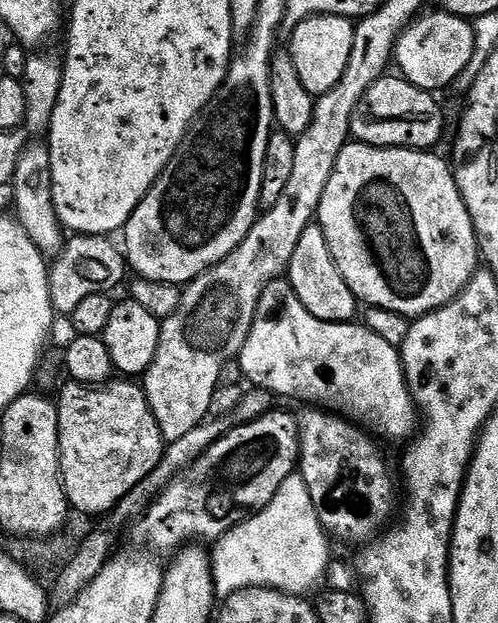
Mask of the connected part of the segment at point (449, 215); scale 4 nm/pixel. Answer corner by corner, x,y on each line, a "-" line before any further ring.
351,140
340,152
334,165
332,176
328,180
328,188
324,188
324,196
318,205
316,215
317,225
321,226
324,236
328,236
328,248
348,284
352,288
354,297
359,303
367,307
379,306
388,312
403,314
405,318
414,320
423,314
432,314
442,306
454,301
463,288
474,278
475,270
480,266
480,251
478,249
478,235
474,233
474,222
470,218
468,208
462,199
458,181
454,178
451,163
437,158
434,152
425,150
404,150
401,146
370,146
366,142

